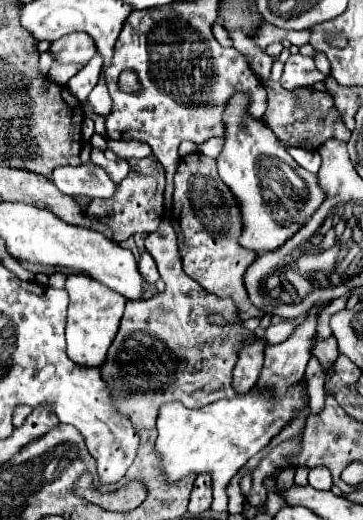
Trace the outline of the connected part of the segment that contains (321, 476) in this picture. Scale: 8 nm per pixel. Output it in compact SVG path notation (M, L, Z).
M313 468L309 472L309 484L313 488L317 488L317 490L329 490L333 486L329 470L325 470L325 468Z

